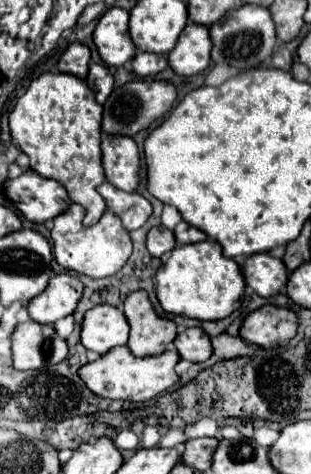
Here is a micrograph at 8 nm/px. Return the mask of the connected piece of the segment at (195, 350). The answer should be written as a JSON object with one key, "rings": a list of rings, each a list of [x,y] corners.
{"rings":[[[190,327],[190,329],[182,331],[174,339],[174,347],[176,347],[176,351],[180,353],[182,359],[192,361],[192,363],[206,361],[212,355],[210,337],[200,327]]]}

